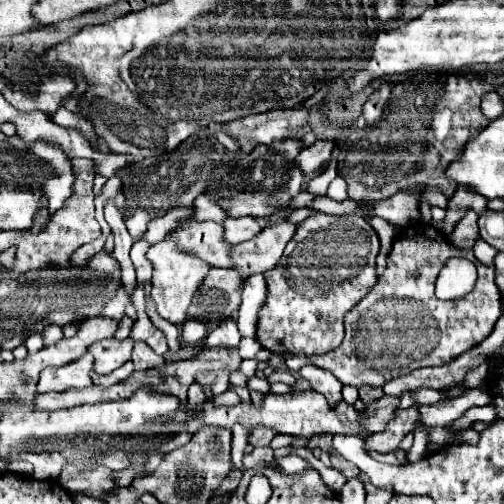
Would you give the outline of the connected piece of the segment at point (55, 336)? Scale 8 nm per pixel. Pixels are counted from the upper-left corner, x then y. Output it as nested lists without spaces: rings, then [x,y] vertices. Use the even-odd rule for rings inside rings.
[[[48,325],[44,331],[42,331],[42,339],[45,345],[52,345],[56,341],[62,339],[62,327],[58,325]]]

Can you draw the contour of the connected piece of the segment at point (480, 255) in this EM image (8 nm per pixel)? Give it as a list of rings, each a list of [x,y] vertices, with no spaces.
[[[478,239],[476,245],[474,245],[474,255],[480,263],[484,263],[486,267],[492,267],[494,265],[494,255],[496,255],[496,249],[492,245],[488,245],[484,239]]]

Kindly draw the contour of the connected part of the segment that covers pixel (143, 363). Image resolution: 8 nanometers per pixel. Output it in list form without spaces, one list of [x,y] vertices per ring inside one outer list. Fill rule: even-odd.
[[[136,341],[134,345],[134,353],[132,353],[132,363],[138,371],[144,369],[152,369],[152,367],[160,367],[166,363],[166,359],[158,353],[154,353],[144,341]]]

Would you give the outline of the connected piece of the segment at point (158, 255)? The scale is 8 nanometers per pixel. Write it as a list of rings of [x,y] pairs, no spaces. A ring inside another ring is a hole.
[[[168,233],[166,239],[154,243],[148,249],[148,259],[154,265],[154,273],[152,273],[152,301],[156,303],[158,315],[168,319],[170,323],[184,323],[188,319],[188,305],[190,305],[196,289],[202,285],[206,273],[212,267],[208,263],[204,263],[200,257],[180,251],[178,245],[176,245],[176,233]]]

